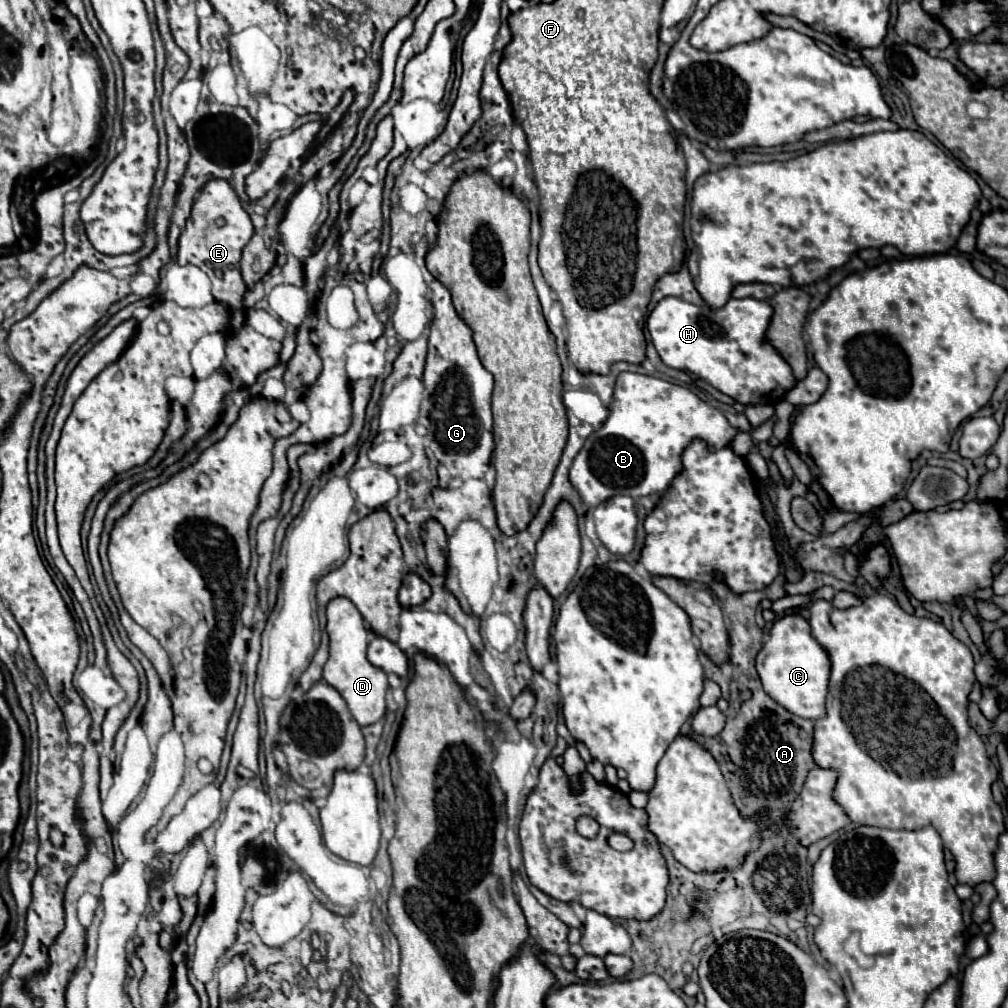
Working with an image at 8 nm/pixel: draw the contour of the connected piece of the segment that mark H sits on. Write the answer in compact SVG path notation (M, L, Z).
M666 296L650 312L646 328L666 366L690 370L744 406L776 404L796 386L796 378L788 362L766 342L770 318L772 306L766 300L730 298L726 306L716 310L706 304L694 306L682 298Z

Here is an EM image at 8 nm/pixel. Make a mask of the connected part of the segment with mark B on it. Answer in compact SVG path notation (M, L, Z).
M622 372L614 386L614 398L608 408L608 418L598 432L592 432L586 438L586 444L574 458L570 466L570 482L587 509L595 508L600 502L616 494L626 494L634 500L654 492L664 494L670 488L670 482L678 474L682 474L682 452L690 446L690 442L702 440L708 450L720 450L728 446L736 432L738 430L730 426L720 410L708 406L687 387L654 376Z

